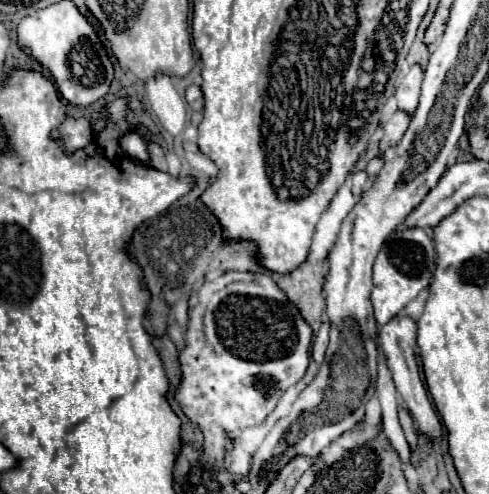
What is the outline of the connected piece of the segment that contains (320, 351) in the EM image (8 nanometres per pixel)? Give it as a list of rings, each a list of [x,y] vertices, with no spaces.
[[[323,320],[317,336],[315,336],[315,342],[313,342],[313,348],[311,348],[311,356],[315,358],[317,364],[323,362],[323,356],[325,356],[325,350],[327,350],[327,344],[329,344],[329,320]]]

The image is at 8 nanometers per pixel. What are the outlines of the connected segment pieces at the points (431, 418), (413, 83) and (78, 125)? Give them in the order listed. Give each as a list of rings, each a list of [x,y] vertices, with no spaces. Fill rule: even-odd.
[[[395,316],[391,322],[383,324],[379,328],[379,334],[377,334],[377,342],[379,342],[381,350],[387,356],[387,364],[389,364],[389,370],[393,374],[397,392],[405,400],[413,420],[419,426],[419,432],[429,442],[437,442],[443,436],[443,428],[441,428],[439,416],[433,410],[433,404],[431,404],[431,400],[427,396],[427,390],[425,390],[425,386],[421,382],[421,376],[419,376],[419,366],[417,366],[417,360],[415,360],[415,340],[417,340],[417,326],[415,326],[415,322],[409,316]]]
[[[415,64],[409,68],[407,76],[403,76],[403,82],[399,84],[395,98],[397,98],[397,108],[403,110],[405,114],[413,116],[417,110],[419,102],[419,92],[421,92],[421,80],[423,80],[423,70]]]
[[[69,114],[53,132],[51,140],[61,140],[61,148],[67,156],[75,154],[77,150],[83,150],[91,142],[91,126],[89,120],[83,116]]]

